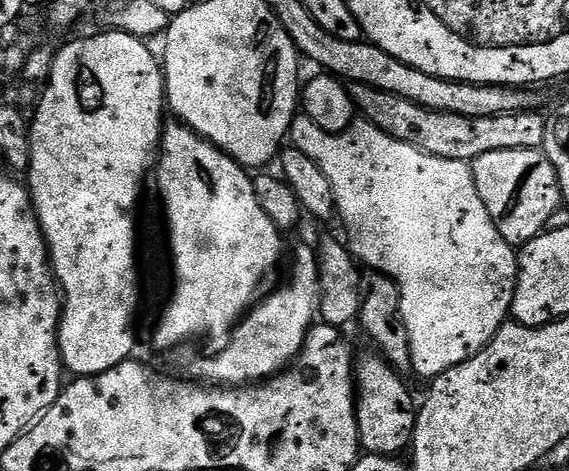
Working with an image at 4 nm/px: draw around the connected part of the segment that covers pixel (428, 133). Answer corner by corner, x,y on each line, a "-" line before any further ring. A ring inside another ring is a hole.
371,86
349,87
349,93
355,107
360,111
361,117
382,130
388,136
400,140
404,144
412,144
432,156
440,156
444,160
460,160
470,164
475,158
484,156
484,152
504,152
505,150
537,150
546,139
547,119
541,118
534,110
521,110
515,114
497,114
496,116
456,116
452,112
436,112
410,100
404,100
395,94
380,92

